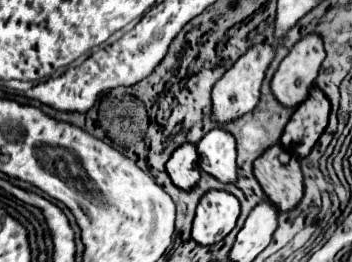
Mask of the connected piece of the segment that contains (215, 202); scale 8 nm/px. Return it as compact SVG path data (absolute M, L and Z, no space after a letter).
M208 190L196 208L192 238L202 246L216 244L232 232L238 216L240 202L234 194L224 190Z

